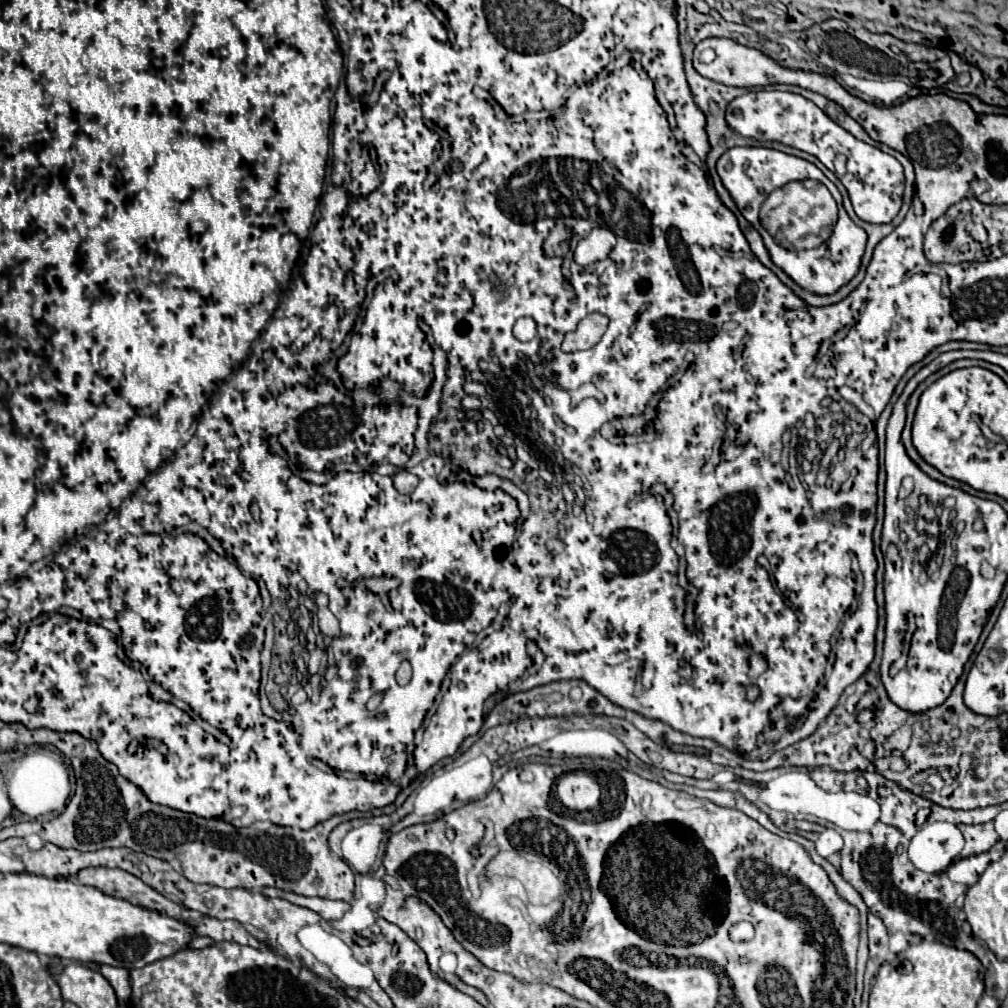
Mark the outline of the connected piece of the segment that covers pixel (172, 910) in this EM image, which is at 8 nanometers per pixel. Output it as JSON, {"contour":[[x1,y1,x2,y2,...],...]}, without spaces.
{"contour":[[88,868,88,870,80,870,78,880,82,884,94,886,110,896,116,898,124,898,136,906,160,912,160,914,168,914,176,920,180,920,182,914,182,906,176,902,162,902,162,894,156,892,154,888,146,886,140,878,120,870,120,868]]}

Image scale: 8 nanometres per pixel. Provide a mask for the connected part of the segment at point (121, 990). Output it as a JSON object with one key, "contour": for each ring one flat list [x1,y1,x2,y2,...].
{"contour":[[102,966,100,968,100,974,110,982,110,986,114,988,116,996,118,996,118,1002,122,1006,128,1004,130,1000,130,976,128,976,128,970,126,968,114,968,114,966]]}

